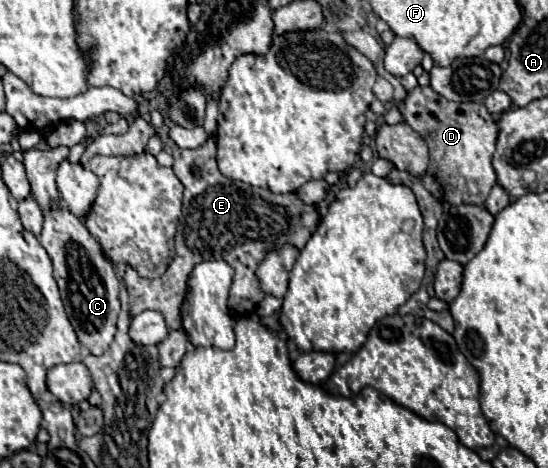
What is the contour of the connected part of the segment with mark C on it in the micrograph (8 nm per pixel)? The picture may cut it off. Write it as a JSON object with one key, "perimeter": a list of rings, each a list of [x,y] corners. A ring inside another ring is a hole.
{"perimeter":[[[66,206],[44,214],[44,228],[38,240],[46,248],[54,264],[54,278],[60,288],[68,320],[74,326],[80,344],[88,348],[90,354],[102,356],[108,350],[110,342],[114,340],[116,320],[120,314],[120,300],[118,300],[120,282],[116,278],[112,262],[102,252],[96,238]]]}

